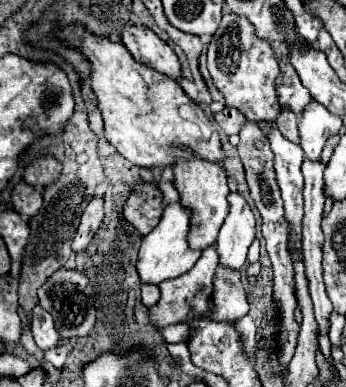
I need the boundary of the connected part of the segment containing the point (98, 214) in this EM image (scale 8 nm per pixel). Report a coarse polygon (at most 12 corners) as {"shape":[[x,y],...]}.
{"shape":[[94,196],[82,214],[72,250],[84,250],[102,224],[102,198]]}

